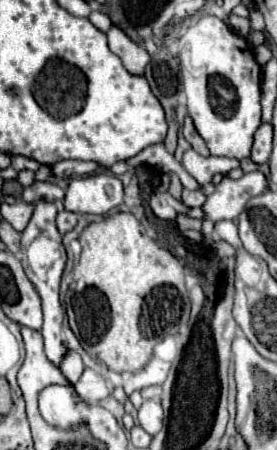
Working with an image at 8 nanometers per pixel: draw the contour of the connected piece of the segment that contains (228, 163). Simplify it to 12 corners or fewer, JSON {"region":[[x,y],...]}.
{"region":[[194,149],[184,153],[182,165],[200,185],[214,173],[230,173],[240,161],[202,157]]}

